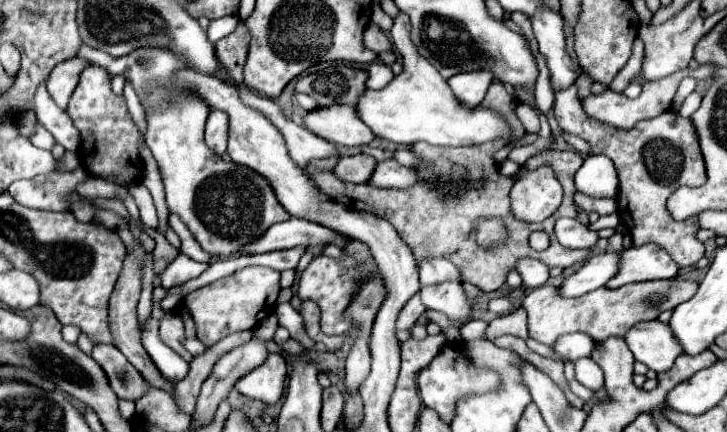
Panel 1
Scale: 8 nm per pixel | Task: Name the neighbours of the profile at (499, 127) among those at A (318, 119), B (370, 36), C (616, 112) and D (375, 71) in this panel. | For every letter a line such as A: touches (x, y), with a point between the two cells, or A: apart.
A: touches (364, 122)
B: touches (390, 41)
C: apart
D: touches (380, 88)

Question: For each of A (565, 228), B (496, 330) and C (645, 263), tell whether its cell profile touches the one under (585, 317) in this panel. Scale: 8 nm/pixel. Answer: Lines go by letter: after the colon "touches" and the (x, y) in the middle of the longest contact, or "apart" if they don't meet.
A: apart
B: touches (527, 317)
C: touches (640, 281)

